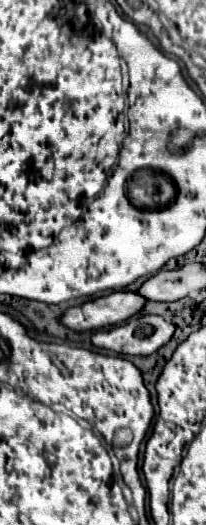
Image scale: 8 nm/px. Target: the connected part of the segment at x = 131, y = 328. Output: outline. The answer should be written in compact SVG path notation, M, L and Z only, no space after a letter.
M139 316L131 318L123 326L115 326L109 330L99 330L91 336L91 342L97 348L113 350L117 354L129 356L147 356L165 346L175 334L175 326L163 316Z

